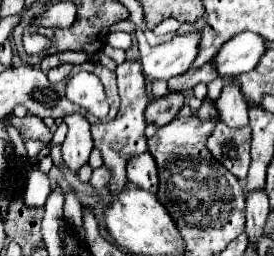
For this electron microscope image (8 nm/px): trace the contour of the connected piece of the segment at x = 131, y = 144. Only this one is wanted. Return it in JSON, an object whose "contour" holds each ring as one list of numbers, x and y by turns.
{"contour":[[124,61,122,65,118,65,116,69,118,75,118,93,120,93,120,109,116,119,108,121,108,123,98,123,92,125,92,139,94,139,94,147,100,149,102,159,104,159,104,167,110,169,112,179,110,179,110,193,118,193,126,187,128,177,126,177,126,163,130,155,140,155,144,151,148,151,148,141,144,135,146,129,146,119,144,119,144,109,148,105,148,97,146,97,146,83,144,83,144,73,140,63,136,61]]}

